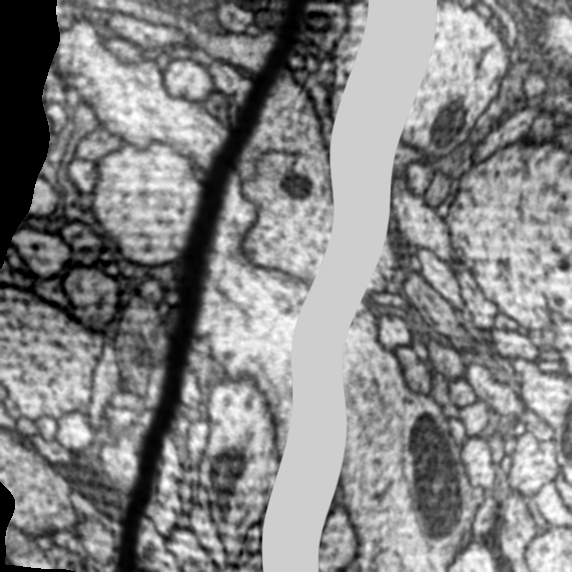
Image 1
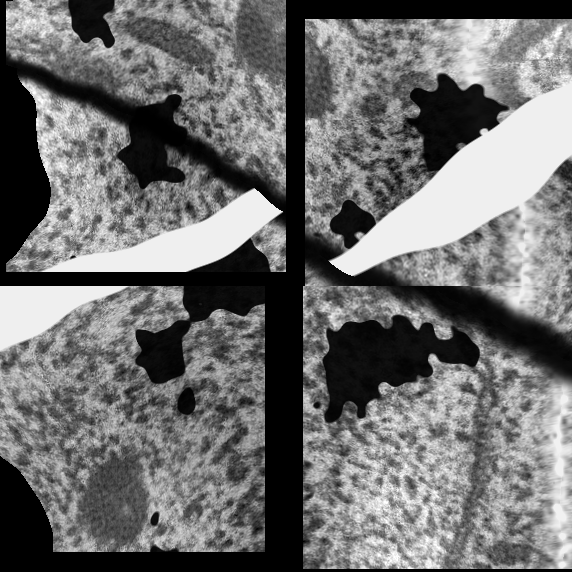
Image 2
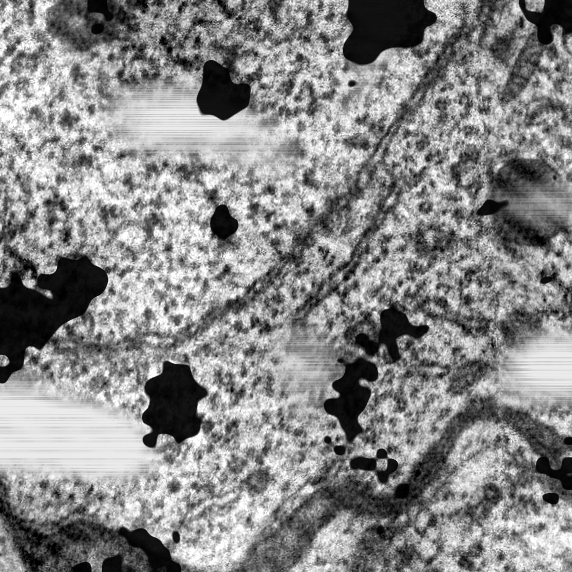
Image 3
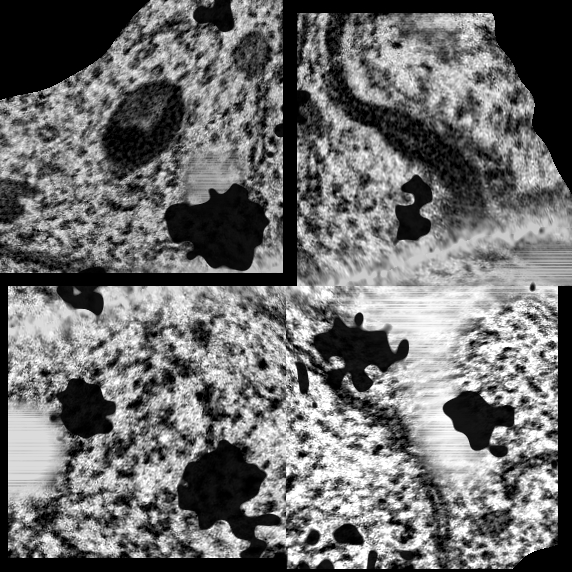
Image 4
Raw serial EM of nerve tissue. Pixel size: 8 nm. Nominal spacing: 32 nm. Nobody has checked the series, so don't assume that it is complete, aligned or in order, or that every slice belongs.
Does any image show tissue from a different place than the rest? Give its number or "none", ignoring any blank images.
1

